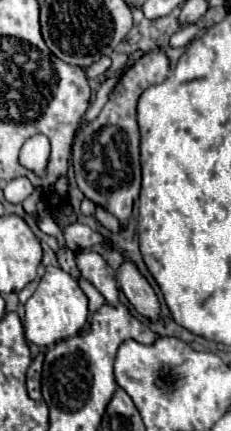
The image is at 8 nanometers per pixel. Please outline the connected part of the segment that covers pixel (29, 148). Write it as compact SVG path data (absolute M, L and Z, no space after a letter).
M35 135L33 139L29 139L19 153L19 163L33 171L39 177L45 177L47 173L47 163L49 163L49 143L45 139L45 135Z

